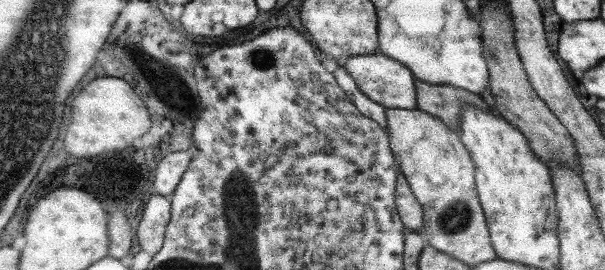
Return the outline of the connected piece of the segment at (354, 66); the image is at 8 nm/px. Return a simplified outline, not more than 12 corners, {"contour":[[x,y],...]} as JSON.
{"contour":[[376,52],[344,67],[384,108],[418,108],[414,74]]}

